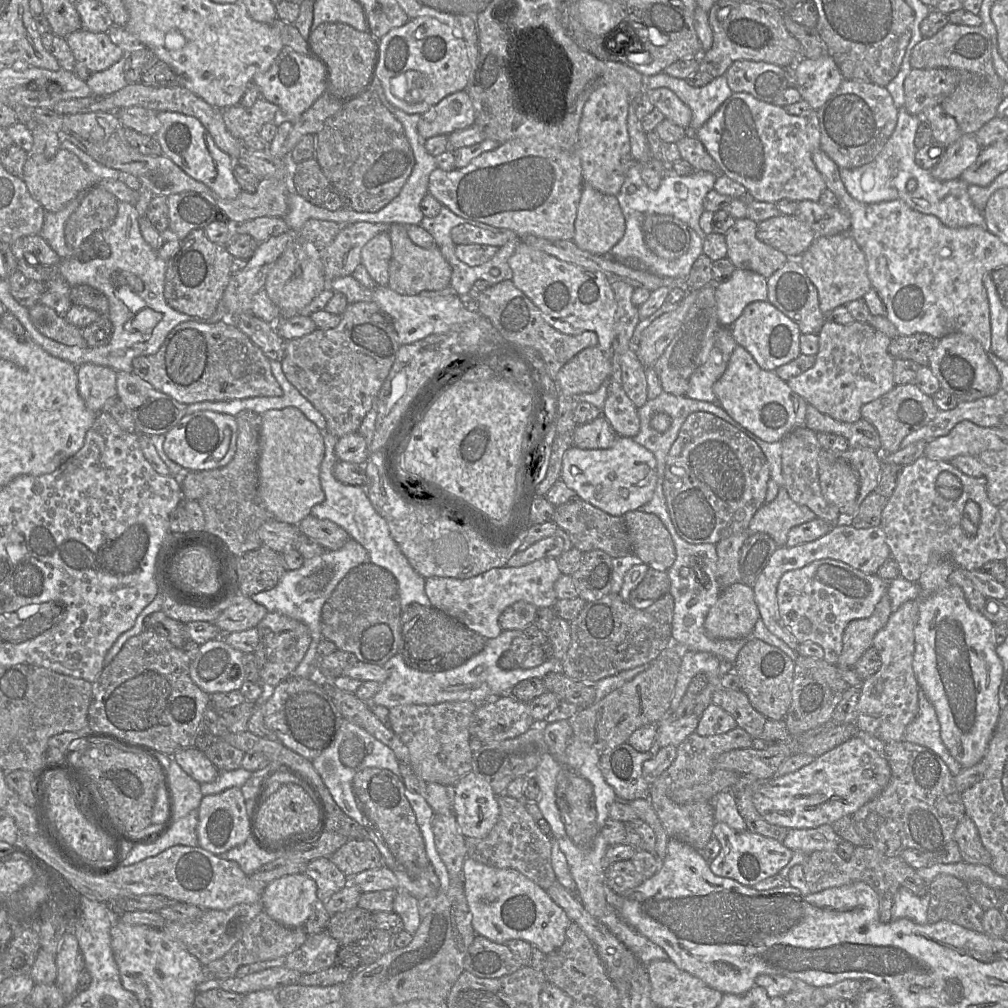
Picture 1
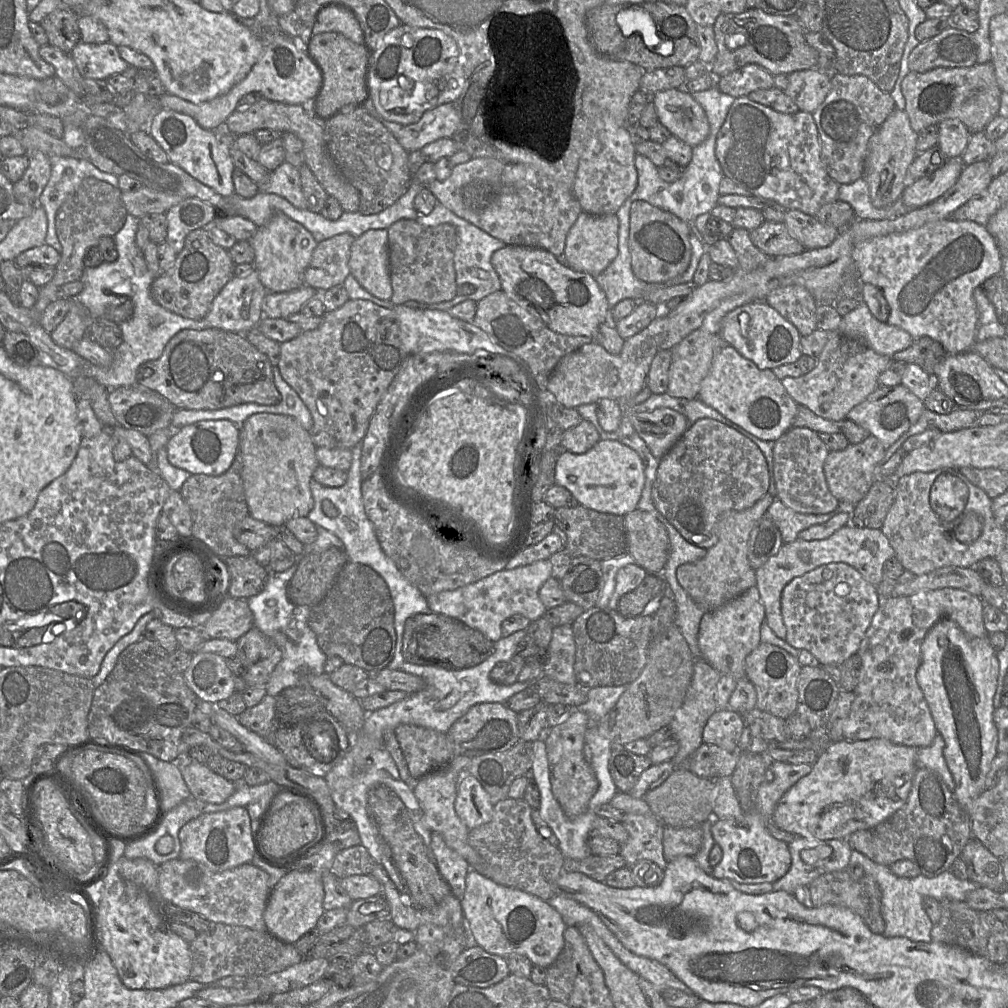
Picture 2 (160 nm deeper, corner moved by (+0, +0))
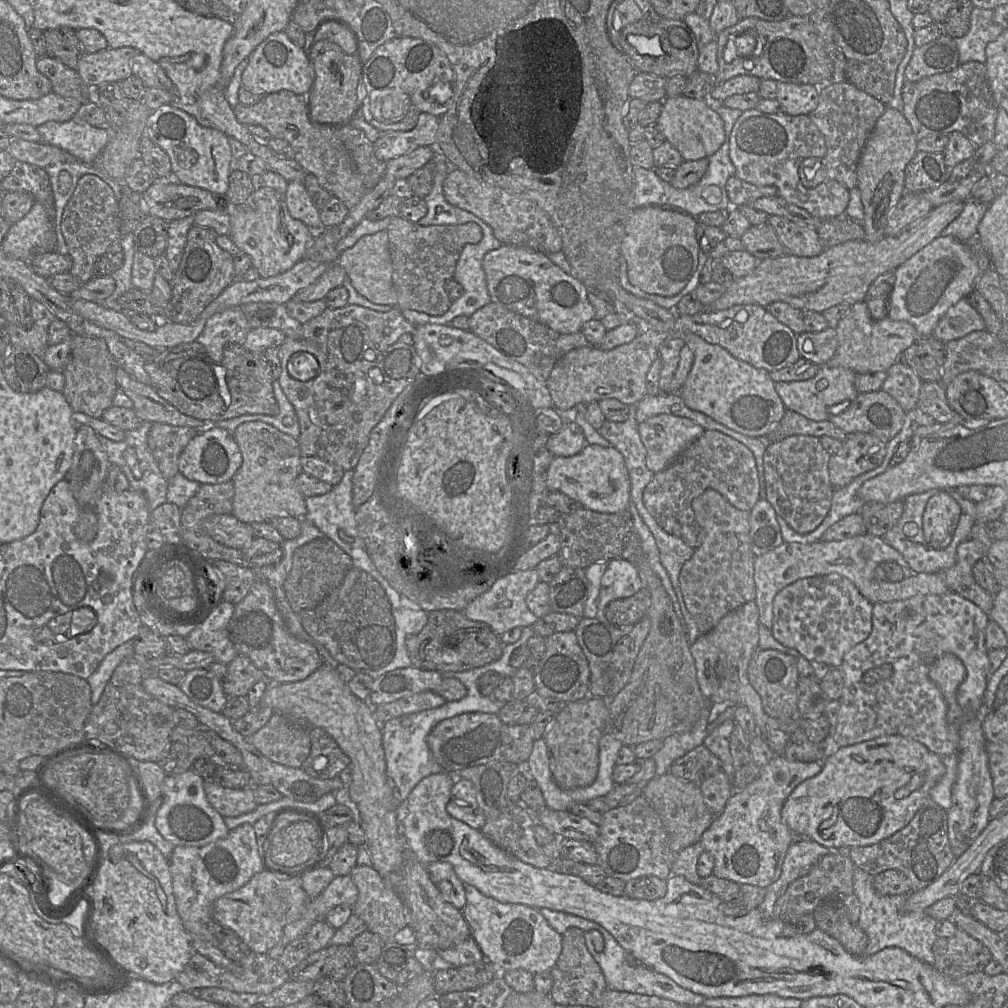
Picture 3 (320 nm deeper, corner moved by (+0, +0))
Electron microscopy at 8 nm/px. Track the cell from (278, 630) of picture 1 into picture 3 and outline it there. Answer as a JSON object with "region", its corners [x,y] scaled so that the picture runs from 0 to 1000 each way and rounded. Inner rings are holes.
{"region":[[[235,650],[225,660],[220,681],[226,691],[244,690],[250,681],[260,674],[261,667],[245,651]]]}

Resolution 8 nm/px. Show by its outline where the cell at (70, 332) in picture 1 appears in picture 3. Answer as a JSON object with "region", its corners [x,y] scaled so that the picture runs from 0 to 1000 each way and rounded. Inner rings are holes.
{"region":[[[120,363],[114,365],[116,384],[129,395],[131,406],[141,418],[165,420],[173,423],[200,425],[201,418],[178,409],[160,395],[148,381],[134,377]]]}

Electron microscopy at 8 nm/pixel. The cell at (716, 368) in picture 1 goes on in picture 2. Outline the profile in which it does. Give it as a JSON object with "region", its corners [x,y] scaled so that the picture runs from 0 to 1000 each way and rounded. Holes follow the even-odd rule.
{"region":[[[690,326],[668,343],[661,390],[670,395],[692,395],[696,377],[701,373],[707,355],[719,342],[713,331]]]}

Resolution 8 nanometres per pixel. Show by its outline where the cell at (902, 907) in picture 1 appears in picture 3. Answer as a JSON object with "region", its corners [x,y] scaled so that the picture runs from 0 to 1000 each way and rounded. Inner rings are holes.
{"region":[[[847,858],[846,886],[853,897],[850,917],[860,929],[860,938],[856,946],[865,947],[879,939],[892,939],[910,951],[926,957],[925,938],[931,931],[928,925],[930,913],[920,908],[918,904],[898,904],[897,898],[901,888],[874,888],[868,883],[866,873],[866,868]]]}

